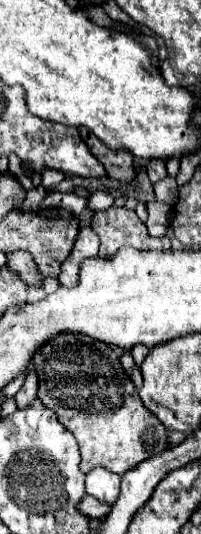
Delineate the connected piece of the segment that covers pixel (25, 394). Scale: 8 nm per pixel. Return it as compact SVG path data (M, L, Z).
M32 370L32 372L28 372L24 386L22 386L20 392L16 394L18 408L26 408L28 404L32 404L32 402L36 400L36 392L38 392L38 378L36 378L36 372Z

